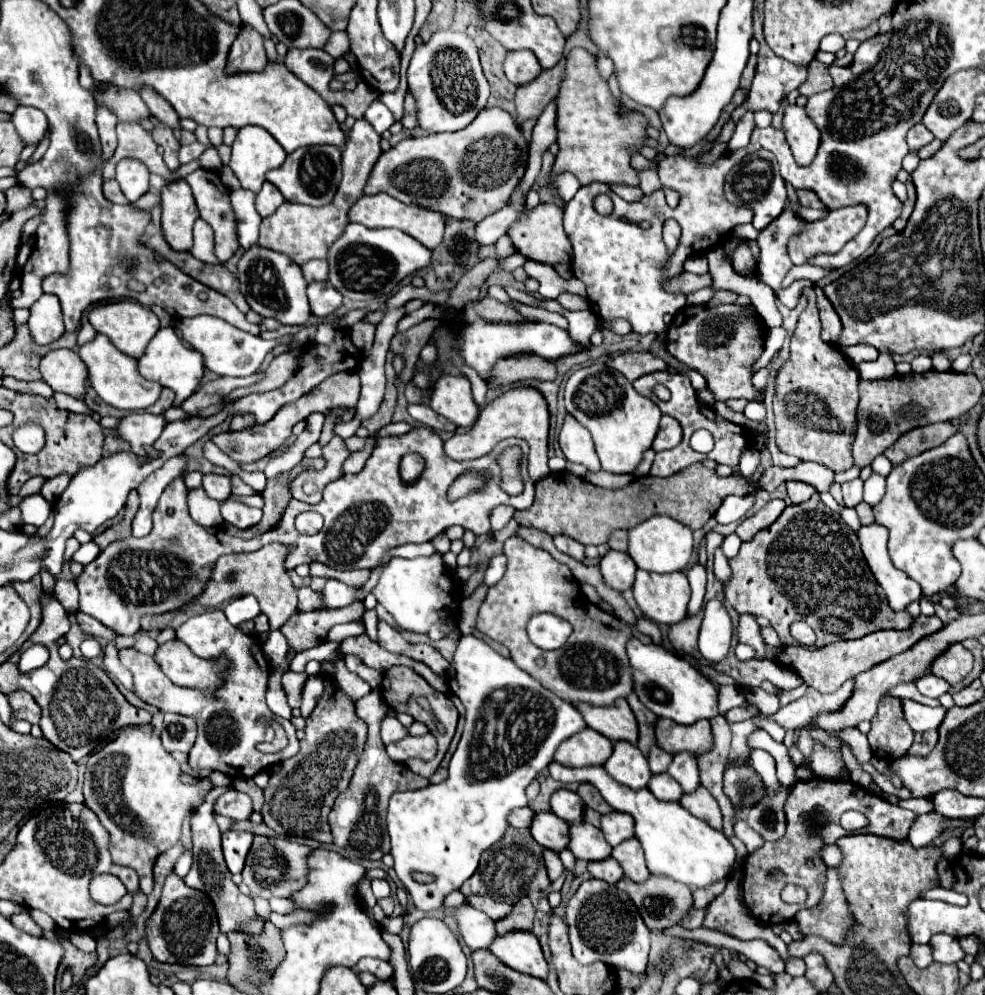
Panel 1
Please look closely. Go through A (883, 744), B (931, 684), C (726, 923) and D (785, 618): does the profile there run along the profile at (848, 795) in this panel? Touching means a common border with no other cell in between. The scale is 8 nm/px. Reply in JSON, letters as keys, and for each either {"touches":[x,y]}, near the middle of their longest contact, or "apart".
{"A":"apart","B":"apart","C":{"touches":[758,920]},"D":"apart"}

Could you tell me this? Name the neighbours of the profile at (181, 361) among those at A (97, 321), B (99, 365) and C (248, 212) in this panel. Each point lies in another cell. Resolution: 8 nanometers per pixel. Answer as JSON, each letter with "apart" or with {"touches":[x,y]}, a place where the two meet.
{"A":{"touches":[149,342]},"B":{"touches":[145,377]},"C":"apart"}

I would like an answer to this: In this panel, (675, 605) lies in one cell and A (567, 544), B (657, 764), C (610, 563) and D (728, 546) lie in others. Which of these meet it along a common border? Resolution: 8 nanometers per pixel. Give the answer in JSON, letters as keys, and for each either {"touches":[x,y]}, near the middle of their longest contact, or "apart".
{"A":"apart","B":"apart","C":{"touches":[634,578]},"D":"apart"}

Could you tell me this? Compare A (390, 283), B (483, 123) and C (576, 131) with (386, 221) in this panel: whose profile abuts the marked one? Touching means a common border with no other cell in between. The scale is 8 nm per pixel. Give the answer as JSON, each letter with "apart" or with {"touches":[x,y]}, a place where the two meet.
{"A":{"touches":[397,229]},"B":{"touches":[407,203]},"C":"apart"}

